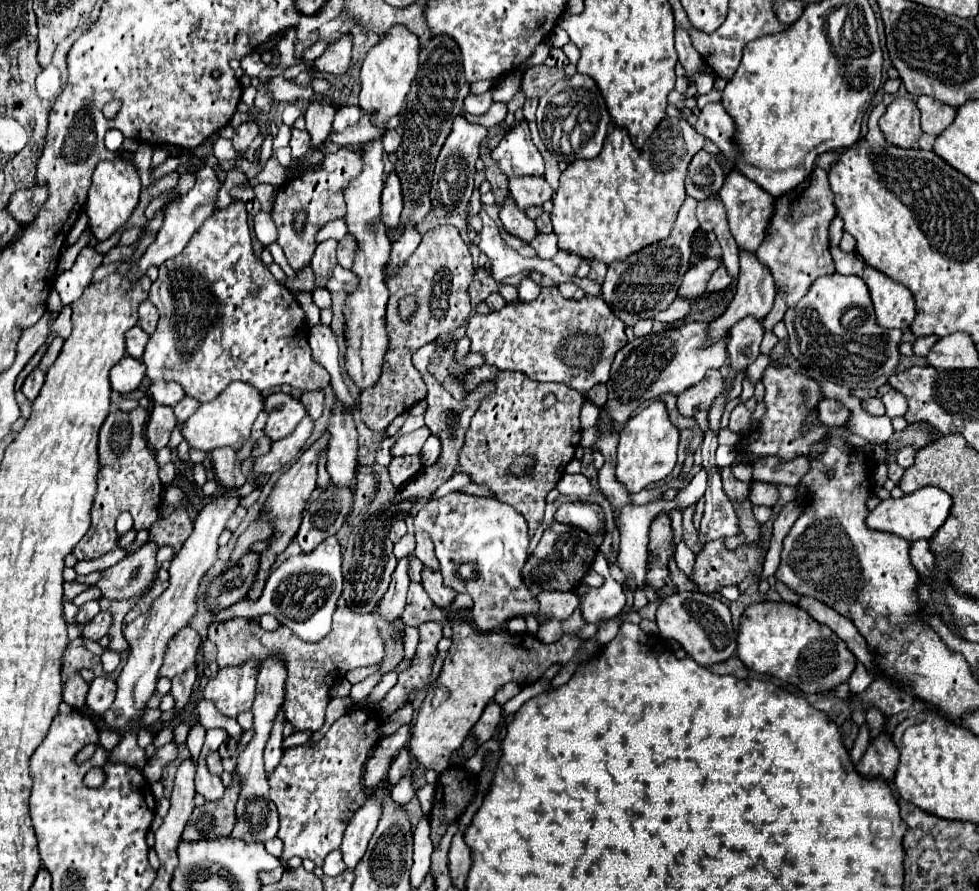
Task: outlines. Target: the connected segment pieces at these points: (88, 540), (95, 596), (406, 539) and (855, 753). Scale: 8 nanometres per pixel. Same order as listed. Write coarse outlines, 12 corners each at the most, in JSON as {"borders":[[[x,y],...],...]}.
{"borders":[[[110,411],[98,433],[90,529],[72,549],[116,547],[122,511],[158,519],[162,483],[144,437],[148,411]],[[93,585],[75,597],[72,603],[80,607],[88,601],[102,597],[100,589]],[[406,533],[396,545],[394,555],[402,559],[414,551],[414,533]],[[862,725],[850,751],[852,765],[860,761],[868,747],[868,727]]]}

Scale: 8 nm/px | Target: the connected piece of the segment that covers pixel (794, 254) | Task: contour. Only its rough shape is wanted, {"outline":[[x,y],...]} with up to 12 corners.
{"outline":[[816,167],[774,201],[756,257],[788,307],[834,273],[834,193]]}

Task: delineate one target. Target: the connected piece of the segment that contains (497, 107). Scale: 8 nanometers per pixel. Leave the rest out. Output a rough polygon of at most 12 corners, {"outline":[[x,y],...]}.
{"outline":[[492,103],[488,113],[462,111],[468,123],[492,127],[506,117],[506,103]]}

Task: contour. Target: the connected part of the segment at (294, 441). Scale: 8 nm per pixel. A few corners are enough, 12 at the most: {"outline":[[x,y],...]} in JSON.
{"outline":[[304,417],[290,435],[254,459],[256,485],[262,473],[288,469],[314,429]]}

